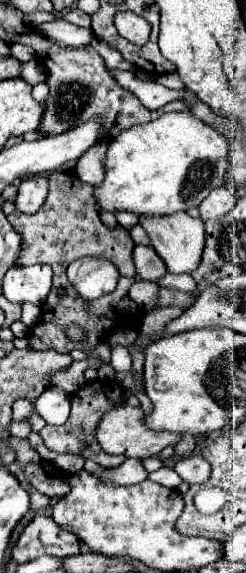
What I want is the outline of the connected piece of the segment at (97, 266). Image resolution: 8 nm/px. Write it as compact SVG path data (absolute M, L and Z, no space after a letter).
M79 258L69 264L67 276L75 290L87 300L113 292L119 280L117 268L105 258Z

